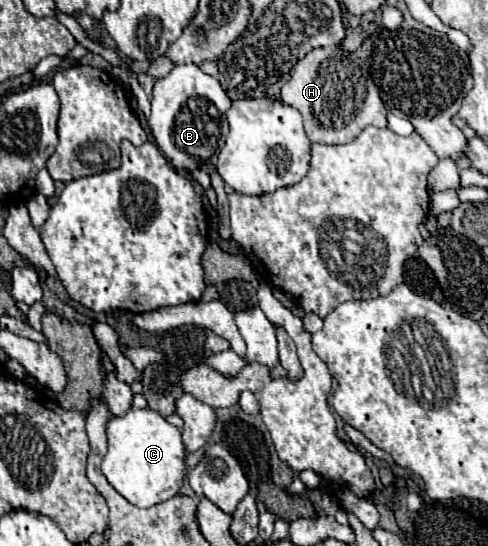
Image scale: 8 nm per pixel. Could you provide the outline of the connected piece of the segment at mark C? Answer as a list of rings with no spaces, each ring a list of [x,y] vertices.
[[[147,406],[129,408],[123,416],[111,416],[105,424],[105,432],[109,450],[103,458],[101,470],[107,482],[125,500],[147,508],[179,494],[185,476],[185,446],[179,428]]]

